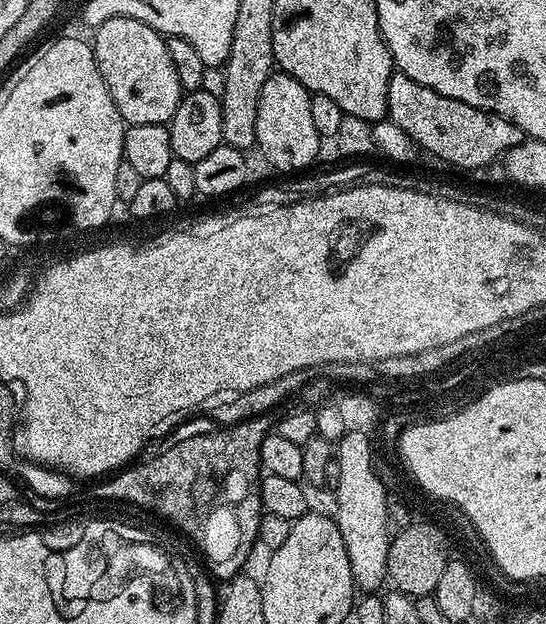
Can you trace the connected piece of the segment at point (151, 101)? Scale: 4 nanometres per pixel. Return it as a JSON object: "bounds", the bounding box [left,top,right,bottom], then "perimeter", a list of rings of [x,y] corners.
{"bounds":[93,17,185,125],"perimeter":[[[114,17],[94,30],[93,48],[101,75],[127,125],[167,125],[177,111],[185,90],[177,79],[167,42],[153,27],[128,17]]]}

